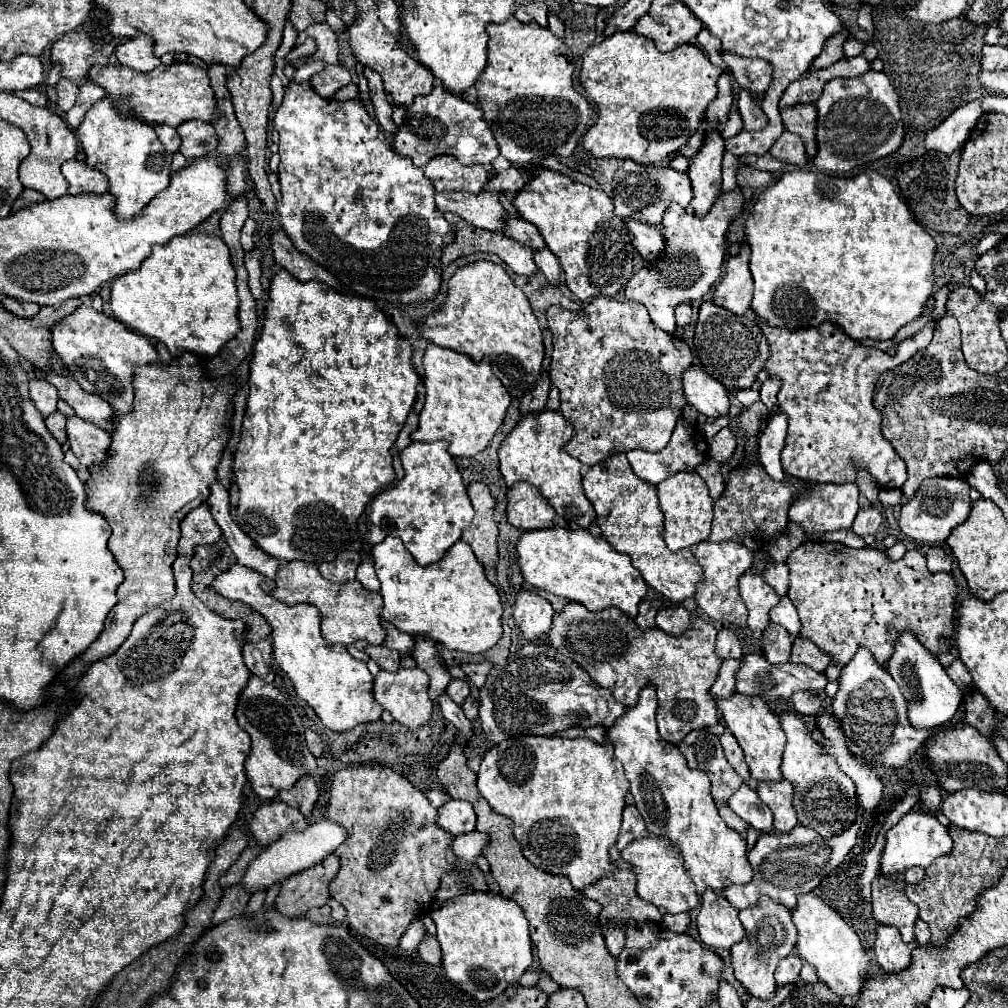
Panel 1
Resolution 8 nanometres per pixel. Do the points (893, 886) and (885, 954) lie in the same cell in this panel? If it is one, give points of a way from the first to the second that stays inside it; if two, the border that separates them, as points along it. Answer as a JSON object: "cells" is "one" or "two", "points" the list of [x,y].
{"cells":"two","points":[[880,925],[890,925],[898,928],[902,940],[904,942],[908,943],[911,941],[915,941]]}

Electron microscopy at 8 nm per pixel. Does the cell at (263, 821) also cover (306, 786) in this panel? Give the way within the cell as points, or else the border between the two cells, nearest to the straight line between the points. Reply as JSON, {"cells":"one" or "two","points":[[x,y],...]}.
{"cells":"two","points":[[277,798],[279,798],[282,802],[285,802],[288,806],[293,806],[294,808],[296,808],[296,810],[299,810],[305,817],[308,818]]}

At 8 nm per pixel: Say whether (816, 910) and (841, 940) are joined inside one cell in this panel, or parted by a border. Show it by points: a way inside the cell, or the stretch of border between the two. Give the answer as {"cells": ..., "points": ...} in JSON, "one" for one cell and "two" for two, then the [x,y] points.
{"cells":"one","points":[[830,924]]}

